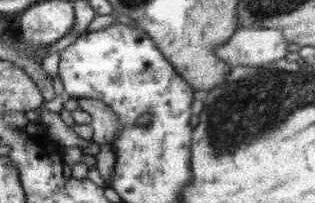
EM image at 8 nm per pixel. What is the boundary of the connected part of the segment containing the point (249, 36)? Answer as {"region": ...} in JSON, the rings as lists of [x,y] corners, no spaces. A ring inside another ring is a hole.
{"region":[[[240,27],[232,41],[218,47],[220,60],[231,68],[237,66],[263,67],[274,65],[274,61],[288,55],[288,41],[280,29]]]}

